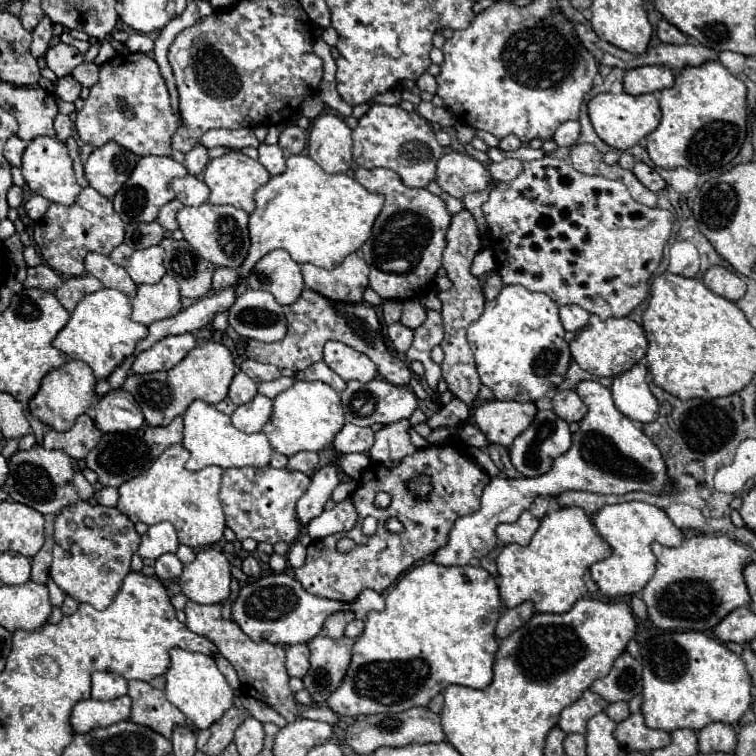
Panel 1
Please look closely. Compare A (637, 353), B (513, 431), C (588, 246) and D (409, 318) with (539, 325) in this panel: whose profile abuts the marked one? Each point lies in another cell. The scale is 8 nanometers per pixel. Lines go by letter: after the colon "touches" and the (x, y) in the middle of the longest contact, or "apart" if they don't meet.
A: touches (570, 351)
B: touches (514, 400)
C: touches (534, 291)
D: apart

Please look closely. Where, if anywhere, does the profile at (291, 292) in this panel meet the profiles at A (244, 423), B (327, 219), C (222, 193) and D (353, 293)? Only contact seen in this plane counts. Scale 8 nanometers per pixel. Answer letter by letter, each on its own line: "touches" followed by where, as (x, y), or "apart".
A: apart
B: touches (273, 250)
C: apart
D: touches (302, 275)

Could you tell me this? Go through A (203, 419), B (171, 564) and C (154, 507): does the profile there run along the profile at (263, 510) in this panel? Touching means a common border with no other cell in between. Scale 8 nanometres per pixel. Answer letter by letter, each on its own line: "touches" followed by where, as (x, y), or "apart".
A: touches (246, 466)
B: apart
C: touches (220, 499)

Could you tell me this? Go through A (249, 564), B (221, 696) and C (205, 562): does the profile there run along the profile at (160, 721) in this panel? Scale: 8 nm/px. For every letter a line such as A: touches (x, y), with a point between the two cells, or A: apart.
A: apart
B: touches (180, 710)
C: apart

